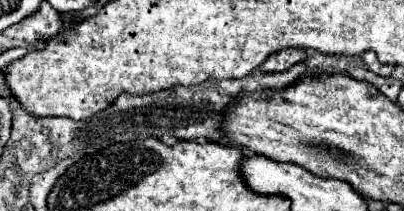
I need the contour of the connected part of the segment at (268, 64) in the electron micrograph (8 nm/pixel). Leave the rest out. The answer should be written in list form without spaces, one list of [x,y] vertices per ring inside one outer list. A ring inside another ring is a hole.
[[[285,49],[285,53],[275,53],[271,55],[261,67],[261,73],[279,73],[279,71],[287,71],[289,67],[293,67],[295,63],[305,61],[305,51],[303,49]]]

